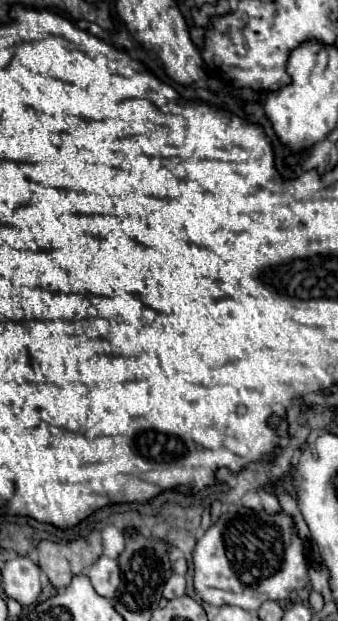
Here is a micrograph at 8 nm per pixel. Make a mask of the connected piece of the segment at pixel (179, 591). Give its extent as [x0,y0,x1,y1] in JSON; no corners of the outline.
[163,575,185,599]

